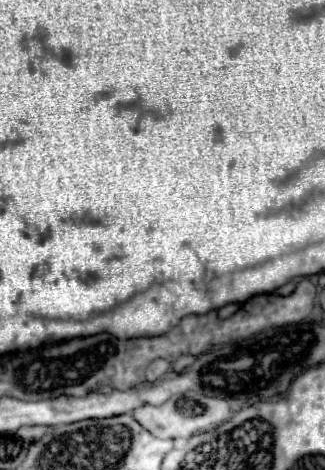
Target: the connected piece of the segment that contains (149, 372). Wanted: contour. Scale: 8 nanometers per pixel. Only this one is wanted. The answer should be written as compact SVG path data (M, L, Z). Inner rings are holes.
M156 359L156 361L152 361L152 363L148 365L148 369L146 369L146 381L150 381L150 383L158 381L168 369L170 369L170 363L168 363L166 359Z

